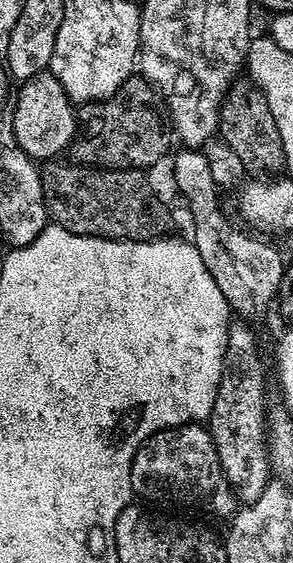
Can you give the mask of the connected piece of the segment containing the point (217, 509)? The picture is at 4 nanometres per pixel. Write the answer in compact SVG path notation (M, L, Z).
M202 423L165 428L147 439L131 463L131 490L147 504L184 508L215 520L226 521L237 511L235 491L223 473L211 433Z

